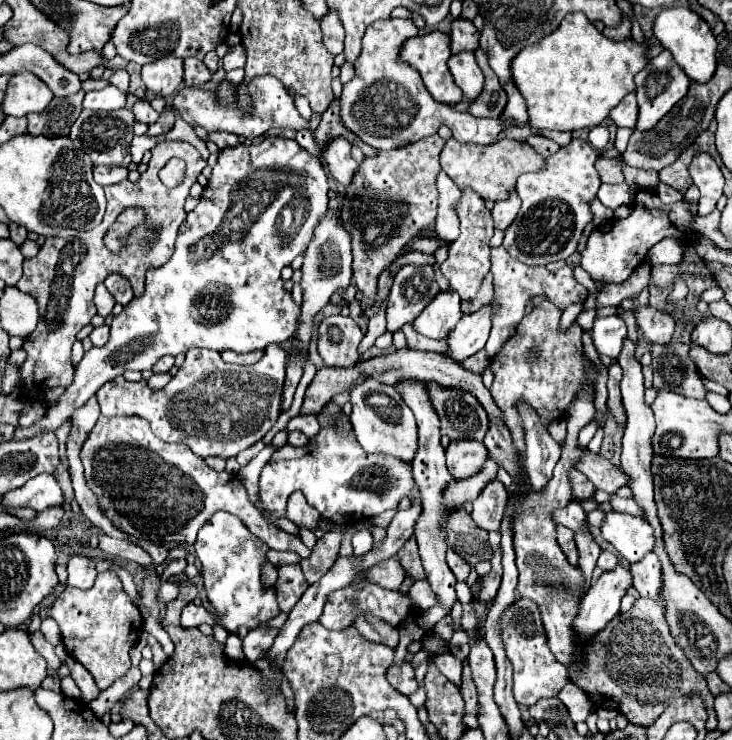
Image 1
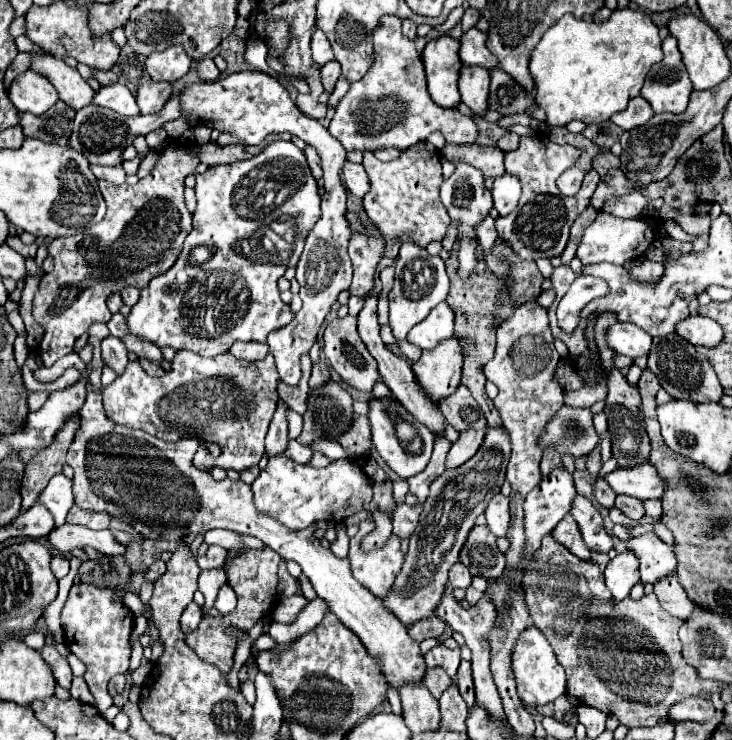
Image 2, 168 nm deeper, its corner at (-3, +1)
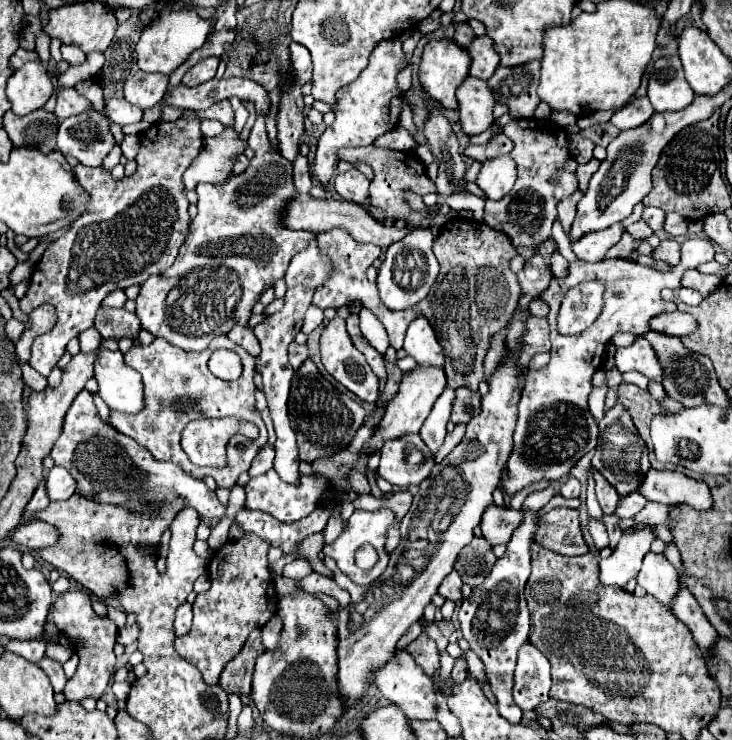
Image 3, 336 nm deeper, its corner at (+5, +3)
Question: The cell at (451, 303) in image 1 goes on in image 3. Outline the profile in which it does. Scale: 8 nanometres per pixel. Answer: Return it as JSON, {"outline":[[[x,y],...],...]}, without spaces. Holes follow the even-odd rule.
{"outline":[[[418,314],[416,320],[410,322],[406,338],[404,338],[404,350],[410,354],[418,364],[424,366],[442,366],[444,354],[442,346],[438,344],[436,332],[432,330],[428,318]]]}

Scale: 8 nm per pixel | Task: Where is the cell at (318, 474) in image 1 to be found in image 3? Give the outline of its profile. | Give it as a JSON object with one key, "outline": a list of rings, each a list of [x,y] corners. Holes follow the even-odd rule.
{"outline":[[[268,470],[256,478],[250,478],[250,482],[246,484],[246,506],[254,508],[254,510],[264,510],[268,514],[272,514],[274,518],[282,520],[282,522],[296,522],[302,520],[304,516],[312,514],[318,506],[332,506],[334,502],[338,502],[338,486],[326,478],[324,474],[300,474],[296,484],[284,482],[276,470]]]}

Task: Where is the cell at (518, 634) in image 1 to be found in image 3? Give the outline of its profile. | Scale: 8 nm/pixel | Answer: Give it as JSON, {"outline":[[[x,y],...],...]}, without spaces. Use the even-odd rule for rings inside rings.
{"outline":[[[530,642],[520,646],[518,664],[514,672],[514,700],[528,712],[538,704],[548,700],[548,690],[552,686],[550,662],[548,658]]]}

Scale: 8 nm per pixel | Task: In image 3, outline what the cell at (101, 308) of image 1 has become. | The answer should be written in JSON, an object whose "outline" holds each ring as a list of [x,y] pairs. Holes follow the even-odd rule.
{"outline":[[[112,290],[112,294],[108,294],[108,298],[104,298],[102,306],[110,306],[110,308],[120,308],[124,306],[126,302],[126,296],[122,290]]]}

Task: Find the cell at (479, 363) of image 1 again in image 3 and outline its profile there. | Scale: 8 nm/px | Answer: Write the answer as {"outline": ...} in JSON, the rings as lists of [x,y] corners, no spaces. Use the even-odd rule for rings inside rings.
{"outline":[[[454,218],[444,224],[440,238],[434,242],[434,256],[440,262],[440,276],[422,302],[418,302],[418,312],[428,316],[434,332],[438,334],[440,346],[446,356],[446,378],[450,388],[470,388],[478,392],[478,382],[482,380],[482,362],[488,350],[490,336],[506,326],[512,312],[520,304],[520,284],[516,274],[510,270],[510,260],[518,256],[510,238],[498,230],[488,228],[482,222],[466,224],[460,218]]]}

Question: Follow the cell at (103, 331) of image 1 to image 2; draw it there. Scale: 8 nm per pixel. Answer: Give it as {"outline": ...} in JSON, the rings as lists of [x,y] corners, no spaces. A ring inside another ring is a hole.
{"outline":[[[108,336],[102,342],[102,358],[104,358],[104,364],[110,366],[120,376],[128,364],[128,350],[118,338]]]}

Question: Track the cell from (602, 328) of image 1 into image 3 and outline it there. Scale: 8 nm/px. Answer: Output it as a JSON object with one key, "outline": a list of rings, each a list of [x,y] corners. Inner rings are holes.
{"outline":[[[638,336],[634,340],[634,344],[616,350],[616,368],[620,372],[636,370],[636,372],[642,372],[644,376],[648,376],[650,380],[662,382],[662,366],[644,336]]]}

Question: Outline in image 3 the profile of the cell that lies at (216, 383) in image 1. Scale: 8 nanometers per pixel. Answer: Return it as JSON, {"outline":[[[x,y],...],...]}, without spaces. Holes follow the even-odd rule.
{"outline":[[[226,336],[216,338],[212,346],[208,346],[204,352],[186,352],[182,348],[176,348],[168,344],[164,338],[156,338],[150,346],[132,346],[126,354],[124,360],[128,366],[140,372],[142,384],[144,384],[144,410],[140,414],[120,414],[118,410],[110,412],[110,426],[114,426],[118,432],[124,432],[126,436],[134,438],[140,446],[148,448],[158,460],[170,460],[178,464],[184,472],[192,474],[194,478],[204,478],[212,476],[218,486],[232,488],[240,476],[240,472],[248,470],[256,452],[266,444],[268,434],[266,426],[262,422],[262,416],[256,408],[256,384],[254,384],[254,372],[256,372],[256,358],[244,352],[240,346],[228,342]],[[214,350],[232,350],[240,356],[242,360],[242,376],[238,380],[226,382],[216,378],[208,370],[208,360]],[[224,416],[234,416],[234,418],[244,418],[248,422],[254,422],[258,428],[258,438],[248,442],[242,434],[236,434],[228,442],[228,462],[224,468],[200,468],[190,462],[186,452],[180,448],[180,432],[186,428],[188,422],[192,420],[202,420],[202,418],[224,418]],[[244,444],[246,452],[238,454],[236,446]]]}

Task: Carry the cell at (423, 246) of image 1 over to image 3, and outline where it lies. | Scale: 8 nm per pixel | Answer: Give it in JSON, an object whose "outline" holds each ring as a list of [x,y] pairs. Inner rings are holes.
{"outline":[[[362,308],[358,316],[360,316],[360,330],[362,330],[362,334],[366,336],[366,340],[368,340],[380,354],[384,354],[390,344],[388,344],[386,328],[384,328],[382,322],[378,320],[378,316],[376,316],[372,310],[368,310],[368,308]]]}

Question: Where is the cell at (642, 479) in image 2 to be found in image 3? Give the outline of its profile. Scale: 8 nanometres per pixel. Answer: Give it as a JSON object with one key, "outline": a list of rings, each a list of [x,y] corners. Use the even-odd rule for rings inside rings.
{"outline":[[[654,470],[642,478],[638,492],[652,502],[660,504],[690,504],[696,510],[708,510],[712,506],[712,496],[706,482],[690,478],[682,472]]]}

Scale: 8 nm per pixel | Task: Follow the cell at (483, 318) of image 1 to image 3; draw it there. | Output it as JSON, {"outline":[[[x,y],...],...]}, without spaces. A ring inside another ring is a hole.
{"outline":[[[418,364],[414,370],[404,372],[402,380],[400,380],[400,390],[386,404],[386,412],[382,416],[382,422],[380,422],[376,434],[372,436],[372,440],[366,442],[364,452],[372,454],[374,450],[380,450],[384,440],[388,440],[388,438],[400,438],[410,432],[420,432],[420,426],[428,418],[438,394],[444,392],[444,388],[446,388],[446,374],[444,374],[444,368],[440,368],[440,366],[420,366]]]}

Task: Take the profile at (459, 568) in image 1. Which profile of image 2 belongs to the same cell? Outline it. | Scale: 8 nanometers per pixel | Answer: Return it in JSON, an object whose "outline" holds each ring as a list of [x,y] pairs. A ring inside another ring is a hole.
{"outline":[[[454,564],[450,570],[450,584],[454,588],[468,588],[472,584],[472,574],[468,572],[468,568],[464,568],[464,564]]]}

